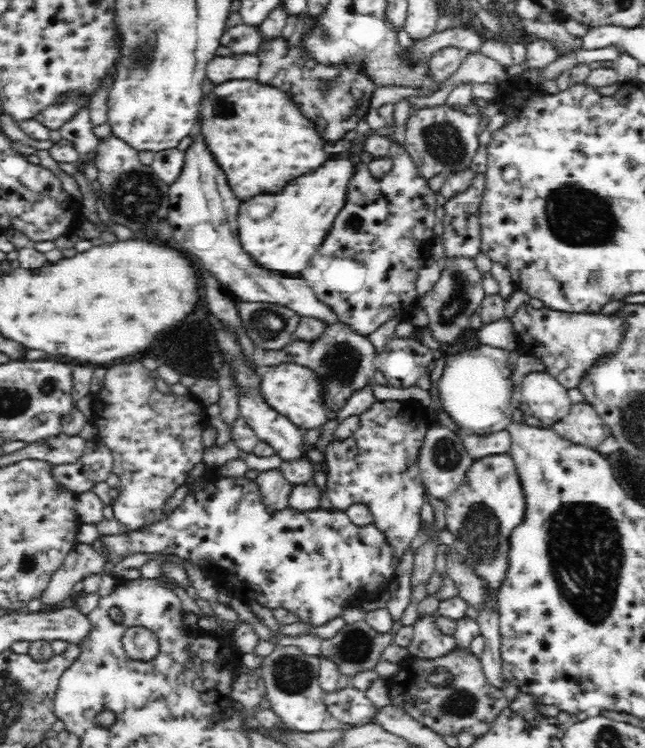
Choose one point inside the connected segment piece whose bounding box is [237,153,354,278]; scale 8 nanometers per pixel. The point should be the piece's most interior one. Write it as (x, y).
(280, 233)

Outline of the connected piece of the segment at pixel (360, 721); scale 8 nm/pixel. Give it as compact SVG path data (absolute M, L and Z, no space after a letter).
M347 686L324 695L327 709L336 719L351 726L364 725L376 719L380 707L368 697L366 690Z

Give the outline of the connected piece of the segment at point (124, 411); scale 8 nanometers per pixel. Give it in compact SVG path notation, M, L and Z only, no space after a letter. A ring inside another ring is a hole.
M142 360L122 362L108 368L102 389L94 395L94 402L94 422L99 430L98 438L114 453L113 472L120 478L121 490L111 504L114 519L127 531L140 530L144 526L164 520L162 504L180 485L187 484L189 472L196 463L203 460L203 453L207 448L201 441L201 432L207 426L204 406L190 394L162 394L156 388L155 379L150 378L150 370L142 364Z

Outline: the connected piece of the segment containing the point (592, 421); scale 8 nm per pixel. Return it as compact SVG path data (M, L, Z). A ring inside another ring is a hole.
M588 402L576 403L560 420L550 423L550 428L574 444L596 449L607 433L600 415Z

